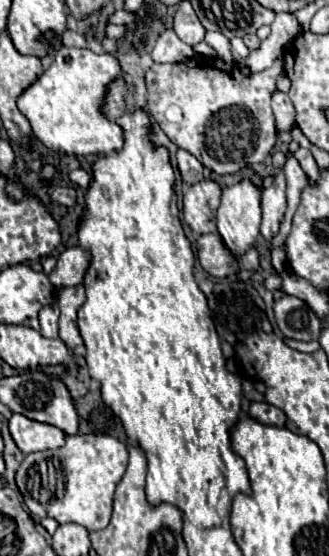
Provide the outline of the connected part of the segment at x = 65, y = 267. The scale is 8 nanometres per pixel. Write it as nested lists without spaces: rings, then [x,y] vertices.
[[[72,246],[66,248],[60,258],[56,268],[50,272],[50,280],[56,288],[64,288],[64,286],[78,286],[84,280],[84,274],[90,266],[90,252],[80,248],[80,246]]]

